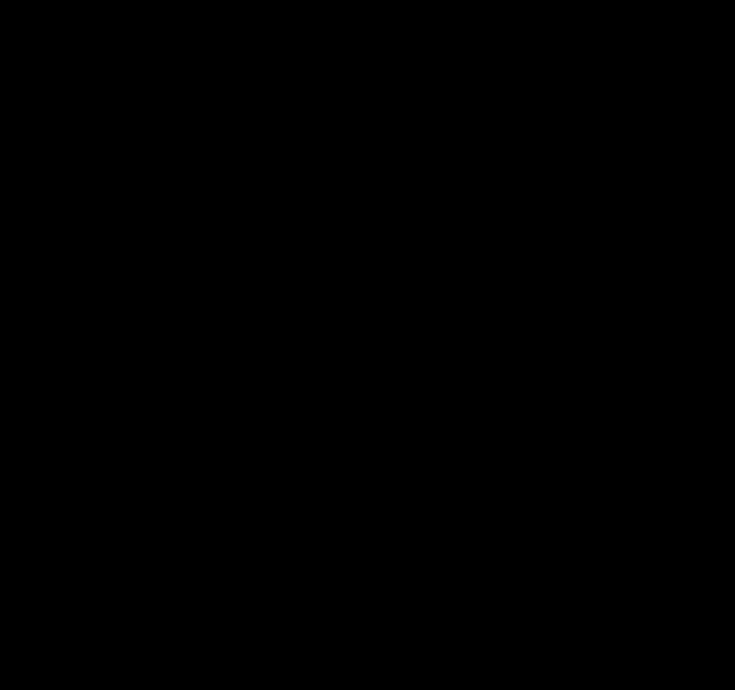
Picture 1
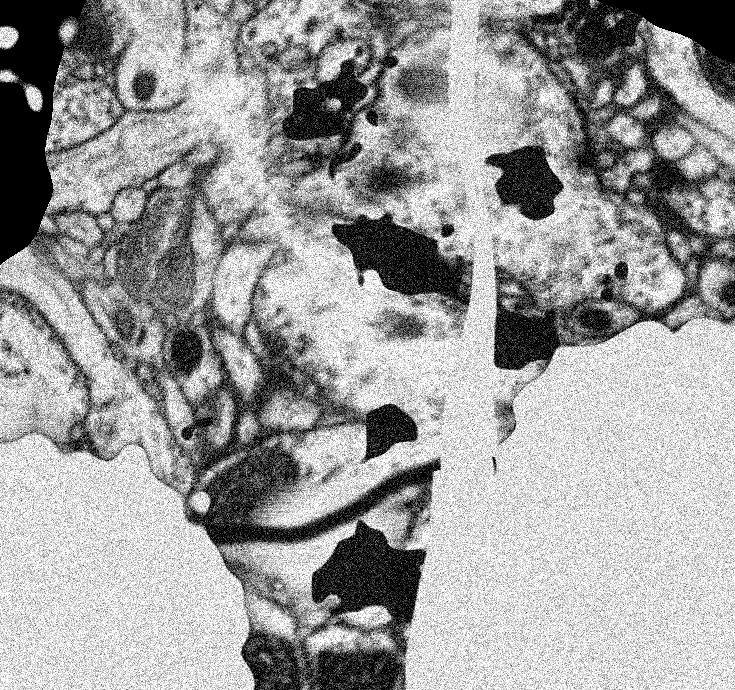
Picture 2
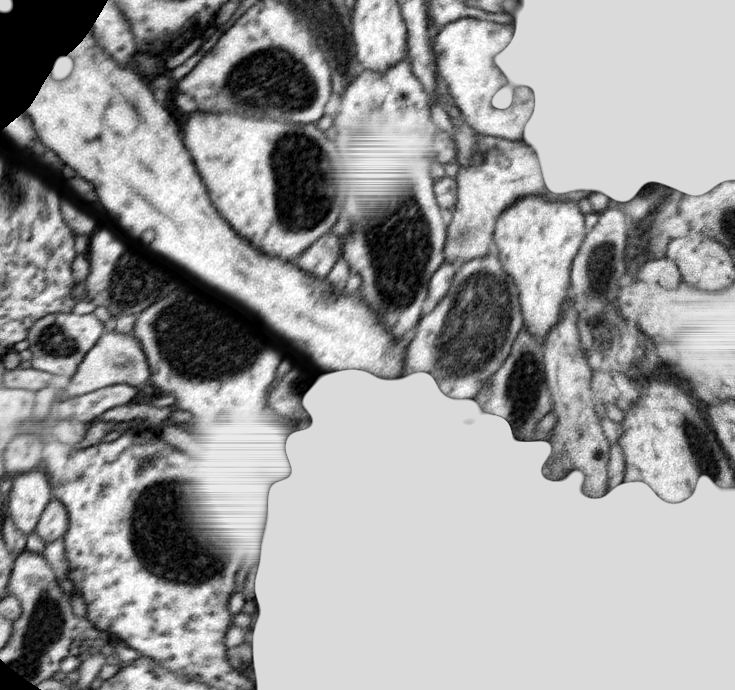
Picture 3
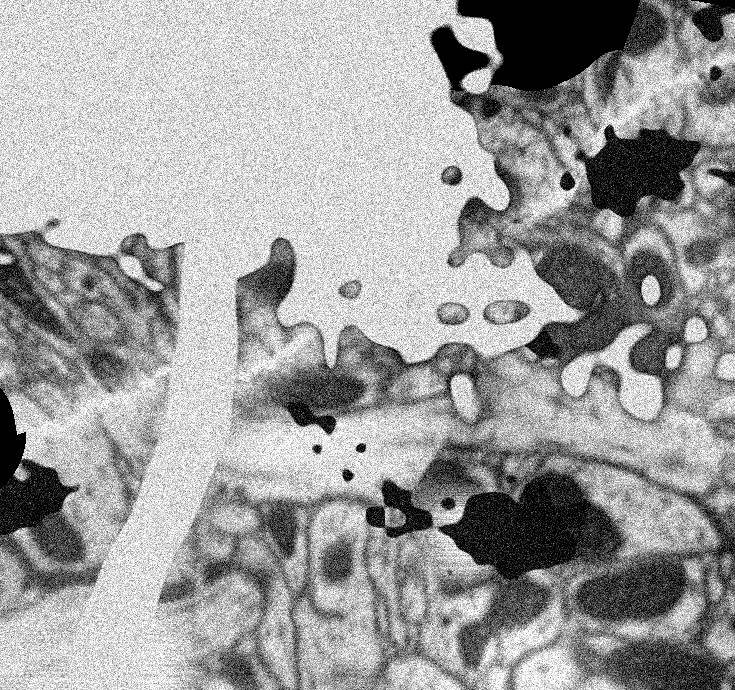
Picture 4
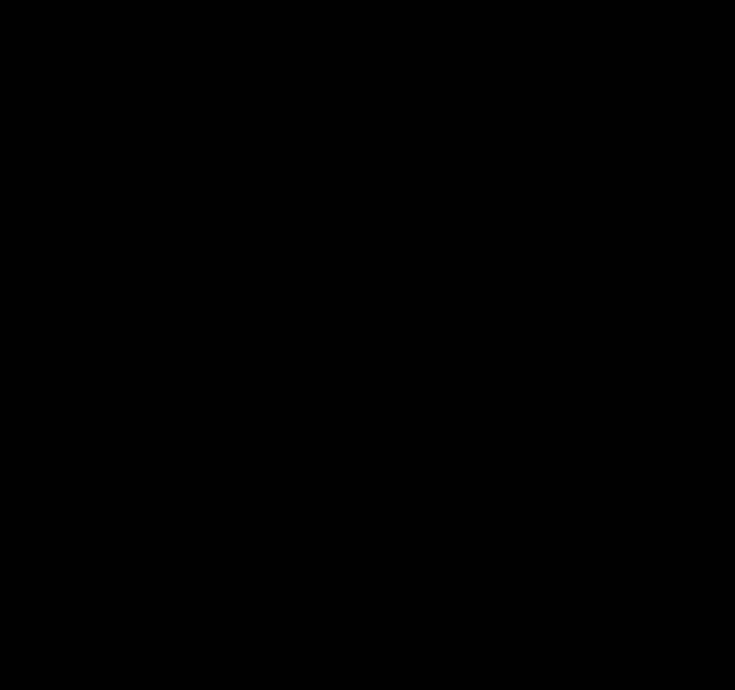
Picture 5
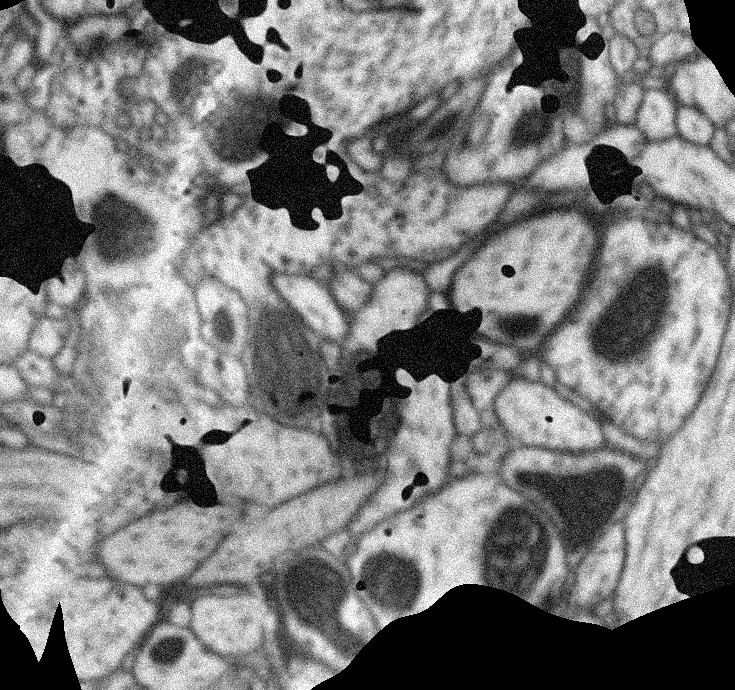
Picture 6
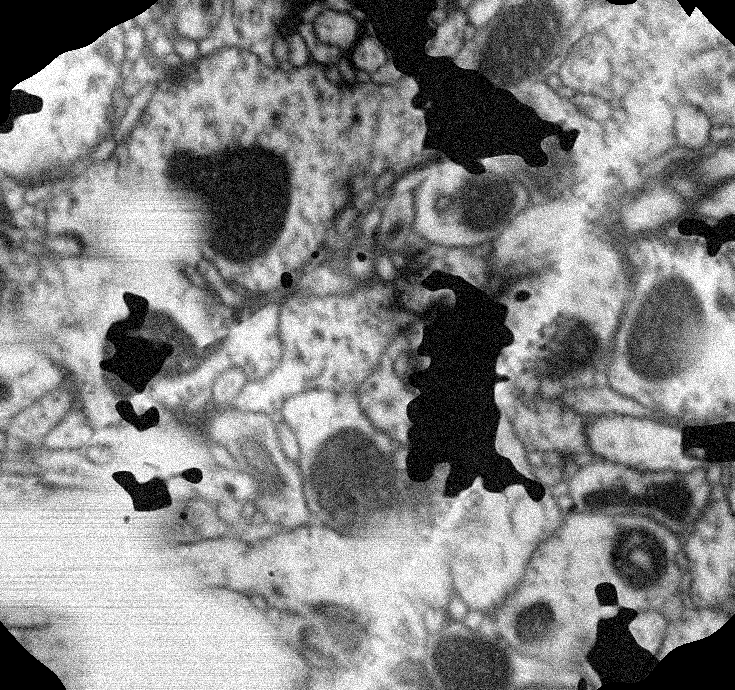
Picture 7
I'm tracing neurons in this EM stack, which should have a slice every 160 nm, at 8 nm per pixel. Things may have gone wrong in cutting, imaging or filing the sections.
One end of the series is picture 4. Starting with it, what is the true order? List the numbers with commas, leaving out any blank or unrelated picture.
4, 3, 7, 6, 2

